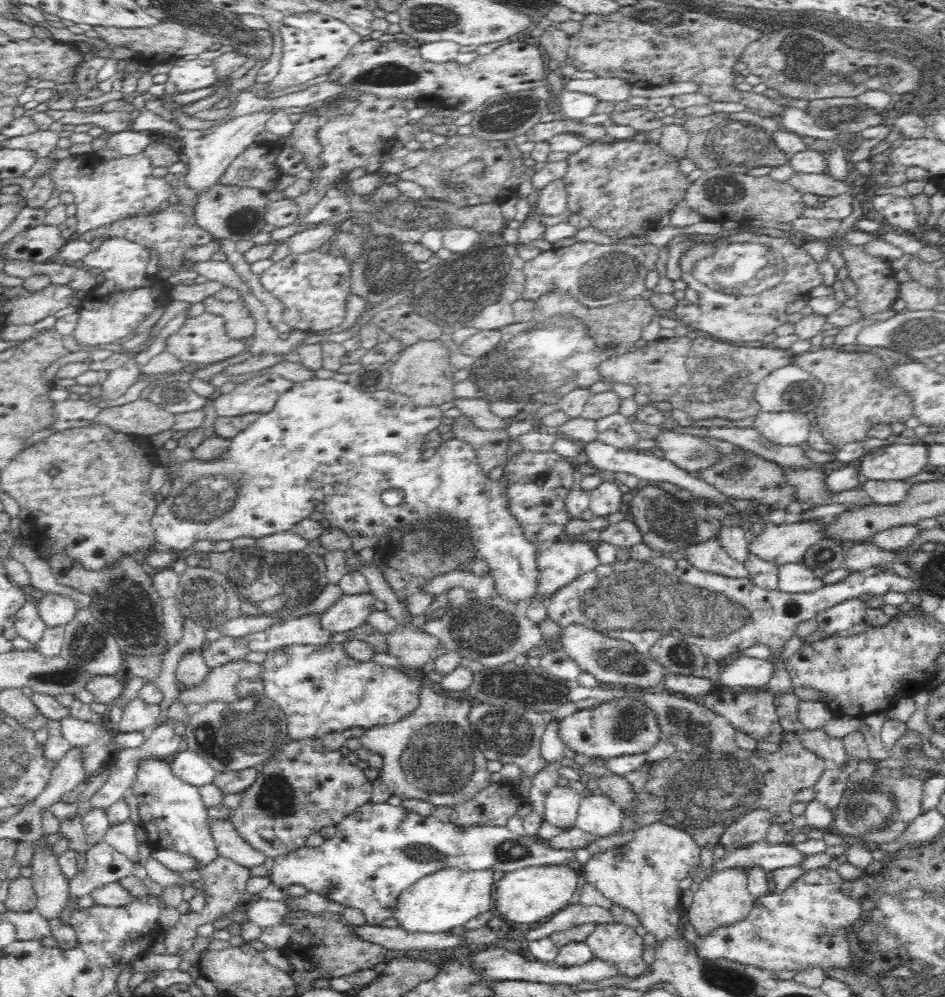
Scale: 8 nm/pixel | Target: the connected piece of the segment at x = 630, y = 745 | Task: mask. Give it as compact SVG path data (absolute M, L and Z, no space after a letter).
M635 694L628 698L610 698L601 701L592 709L577 710L575 714L558 721L559 736L568 749L576 755L587 756L598 761L632 754L646 754L662 737L656 713Z

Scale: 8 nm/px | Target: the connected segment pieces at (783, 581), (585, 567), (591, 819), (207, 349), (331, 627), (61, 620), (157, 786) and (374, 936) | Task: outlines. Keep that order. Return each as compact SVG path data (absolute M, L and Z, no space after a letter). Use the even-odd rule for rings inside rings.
M804 562L786 563L779 566L778 589L789 591L790 594L802 594L814 592L822 588L825 582L814 575L814 571L808 568Z
M557 540L549 542L546 545L537 545L535 560L537 561L537 568L546 572L544 580L538 586L538 592L544 594L546 598L552 598L562 586L569 585L574 578L578 578L581 574L594 570L595 566L600 564L593 544L572 541L560 542Z
M593 790L587 798L581 800L575 826L600 838L618 833L622 826L622 806L615 805L606 796Z
M205 311L198 318L188 320L174 336L169 336L170 342L166 342L165 348L170 348L172 356L176 356L180 363L194 362L194 364L212 364L236 356L247 349L249 339L235 339L228 334L227 320L221 315L209 314Z
M364 594L342 595L332 606L326 609L318 618L321 630L332 635L338 632L351 631L366 622L372 614L371 606L376 601L375 596Z
M45 592L36 606L46 627L65 627L74 618L77 608L70 597L51 592Z
M146 758L138 764L135 780L132 784L132 793L138 799L140 825L148 834L147 843L154 851L173 850L183 855L188 855L198 861L198 868L194 870L204 870L206 865L214 862L218 858L213 828L207 823L207 808L204 807L201 795L196 787L183 782L177 778L171 770L171 764L167 759Z
M381 925L354 926L353 933L366 942L382 945L388 950L414 950L456 948L468 946L468 938L464 935L448 933L407 933L399 927L383 927Z

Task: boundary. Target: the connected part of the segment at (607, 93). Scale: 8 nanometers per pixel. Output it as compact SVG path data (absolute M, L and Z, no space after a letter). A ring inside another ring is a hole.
M620 78L572 79L565 82L564 88L590 94L599 101L624 102L630 100L631 83Z

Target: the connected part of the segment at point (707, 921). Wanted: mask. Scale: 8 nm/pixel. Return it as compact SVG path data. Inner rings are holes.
M738 868L722 870L715 873L712 877L698 882L699 888L693 892L693 902L688 909L689 924L693 924L698 938L708 936L714 930L720 929L722 926L730 926L748 918L750 910L754 906L754 898L747 889L747 872Z

